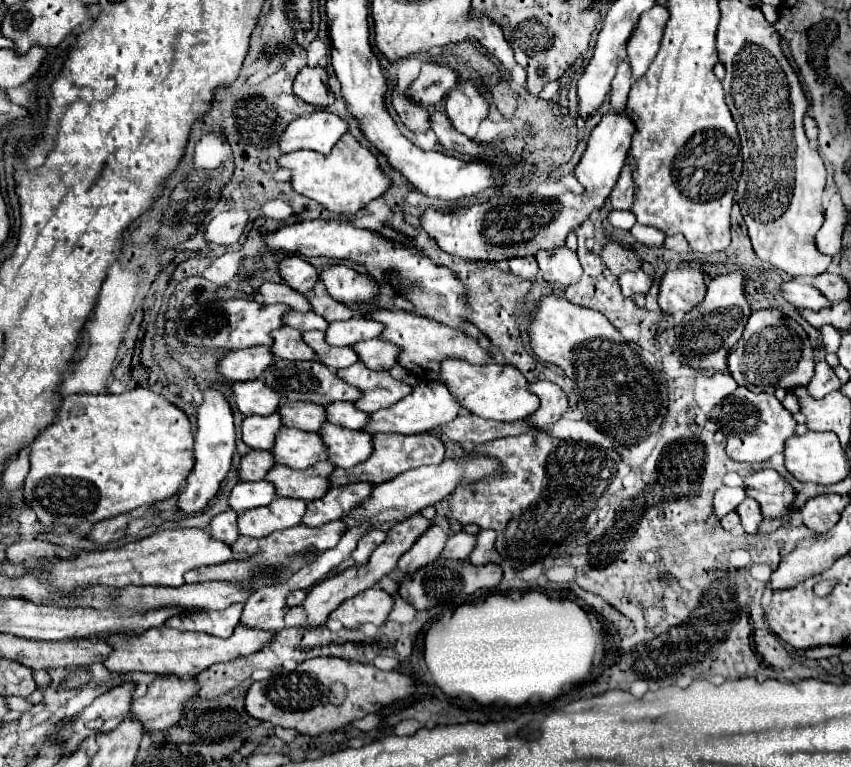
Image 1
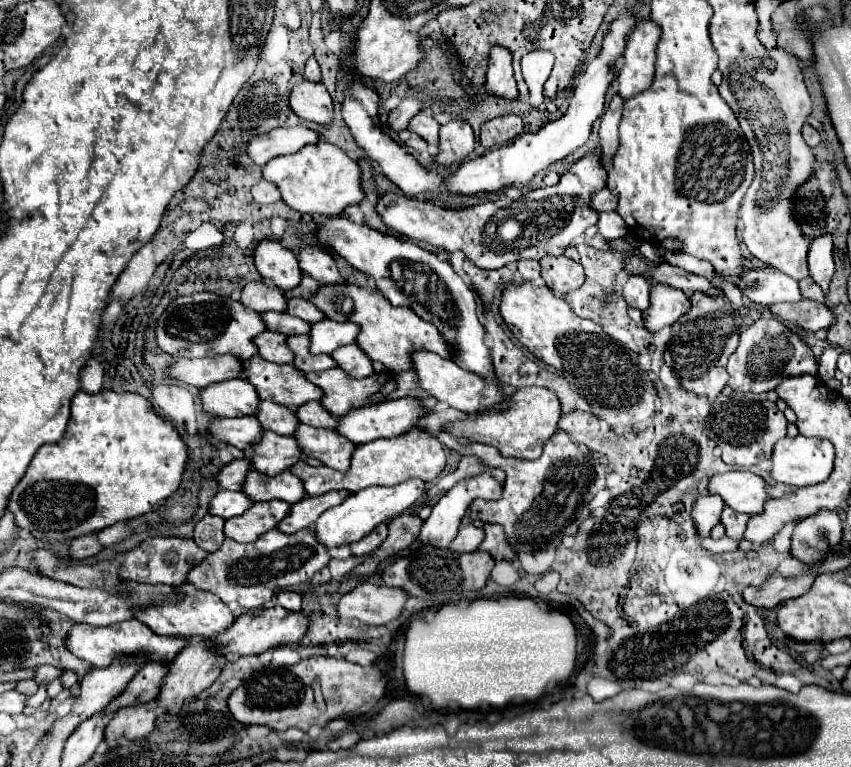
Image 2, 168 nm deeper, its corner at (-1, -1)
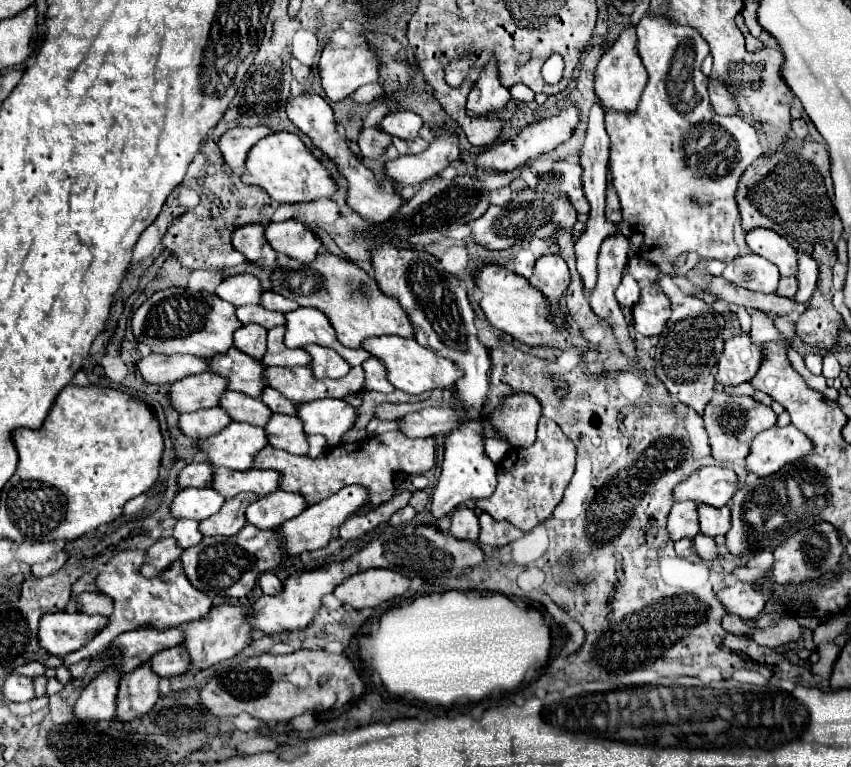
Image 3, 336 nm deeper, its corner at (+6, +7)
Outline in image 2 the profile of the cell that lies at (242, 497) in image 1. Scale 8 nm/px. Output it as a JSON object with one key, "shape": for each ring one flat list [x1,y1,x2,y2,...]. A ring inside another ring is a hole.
{"shape":[[219,490,213,496,213,500,209,502,209,514,227,520,227,518,233,518,233,516,241,516,251,504,253,502,243,492]]}

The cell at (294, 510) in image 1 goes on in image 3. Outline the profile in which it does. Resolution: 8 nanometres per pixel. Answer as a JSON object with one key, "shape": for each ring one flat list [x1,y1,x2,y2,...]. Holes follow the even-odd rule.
{"shape":[[242,492,234,498,228,498,224,508,210,516,208,520,200,522,200,532,204,536,234,536,246,524,246,508,248,504,256,502,260,496,254,492]]}

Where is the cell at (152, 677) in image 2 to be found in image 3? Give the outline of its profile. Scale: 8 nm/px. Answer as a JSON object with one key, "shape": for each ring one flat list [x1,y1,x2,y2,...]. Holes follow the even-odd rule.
{"shape":[[180,646,166,648,150,658,150,666,160,678,180,676,188,670,188,656,184,656,184,648]]}

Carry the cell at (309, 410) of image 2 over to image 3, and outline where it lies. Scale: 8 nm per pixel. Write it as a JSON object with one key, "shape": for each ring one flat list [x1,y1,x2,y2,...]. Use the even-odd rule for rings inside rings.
{"shape":[[274,388,264,390,262,400,264,400,264,404,268,404,268,408,272,408,272,412,290,414,290,416,296,416,296,412,298,412,298,406,292,400,288,400,284,394,274,390]]}

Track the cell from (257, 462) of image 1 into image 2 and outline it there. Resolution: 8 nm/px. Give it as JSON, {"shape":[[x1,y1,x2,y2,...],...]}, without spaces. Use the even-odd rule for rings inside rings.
{"shape":[[233,460,231,464,223,466,217,474,217,486,223,490,241,490,243,480,247,476,249,470,249,462,243,460]]}

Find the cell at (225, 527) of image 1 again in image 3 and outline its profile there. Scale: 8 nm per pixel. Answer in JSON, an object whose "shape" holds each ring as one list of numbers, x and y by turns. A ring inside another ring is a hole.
{"shape":[[178,520,176,528,174,528,174,538,178,540,178,544,182,548,190,548,200,544,200,540,204,538,202,532,198,530,198,520]]}

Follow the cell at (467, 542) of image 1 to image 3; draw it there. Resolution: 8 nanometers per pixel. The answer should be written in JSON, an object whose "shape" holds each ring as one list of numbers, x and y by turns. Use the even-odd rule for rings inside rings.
{"shape":[[458,508,452,514,452,528,450,534,456,536,458,540,478,540,480,524,478,516,470,508]]}

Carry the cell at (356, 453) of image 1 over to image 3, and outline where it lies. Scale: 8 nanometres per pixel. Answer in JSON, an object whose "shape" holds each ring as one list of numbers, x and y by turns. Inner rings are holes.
{"shape":[[274,414,272,422,266,426,270,446,286,450,290,454,308,454,308,434,302,428,298,416]]}

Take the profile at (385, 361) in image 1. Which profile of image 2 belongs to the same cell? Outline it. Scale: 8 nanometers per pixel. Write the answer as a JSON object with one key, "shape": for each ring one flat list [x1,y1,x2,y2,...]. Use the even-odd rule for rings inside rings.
{"shape":[[347,344,343,348,337,348,335,352,331,352,331,358,337,362,337,368,345,370,349,376,365,378,373,372,371,360,361,352,357,344]]}

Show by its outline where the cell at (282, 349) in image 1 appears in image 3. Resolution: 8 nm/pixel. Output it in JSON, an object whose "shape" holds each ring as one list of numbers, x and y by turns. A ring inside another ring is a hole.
{"shape":[[246,324,234,332,234,346,256,360,262,360,266,352,266,334,266,328,258,324]]}

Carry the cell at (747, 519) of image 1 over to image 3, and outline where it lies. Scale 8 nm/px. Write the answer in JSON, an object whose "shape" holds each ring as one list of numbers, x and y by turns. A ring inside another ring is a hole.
{"shape":[[702,504,698,508,698,514,700,514,700,532,708,536,718,536,730,530,730,508,728,506,714,508,714,506]]}

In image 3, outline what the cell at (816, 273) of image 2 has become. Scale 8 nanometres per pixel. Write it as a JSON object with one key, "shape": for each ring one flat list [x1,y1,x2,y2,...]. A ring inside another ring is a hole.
{"shape":[[798,254,798,294,794,300,808,302,818,280,818,262,810,254]]}

